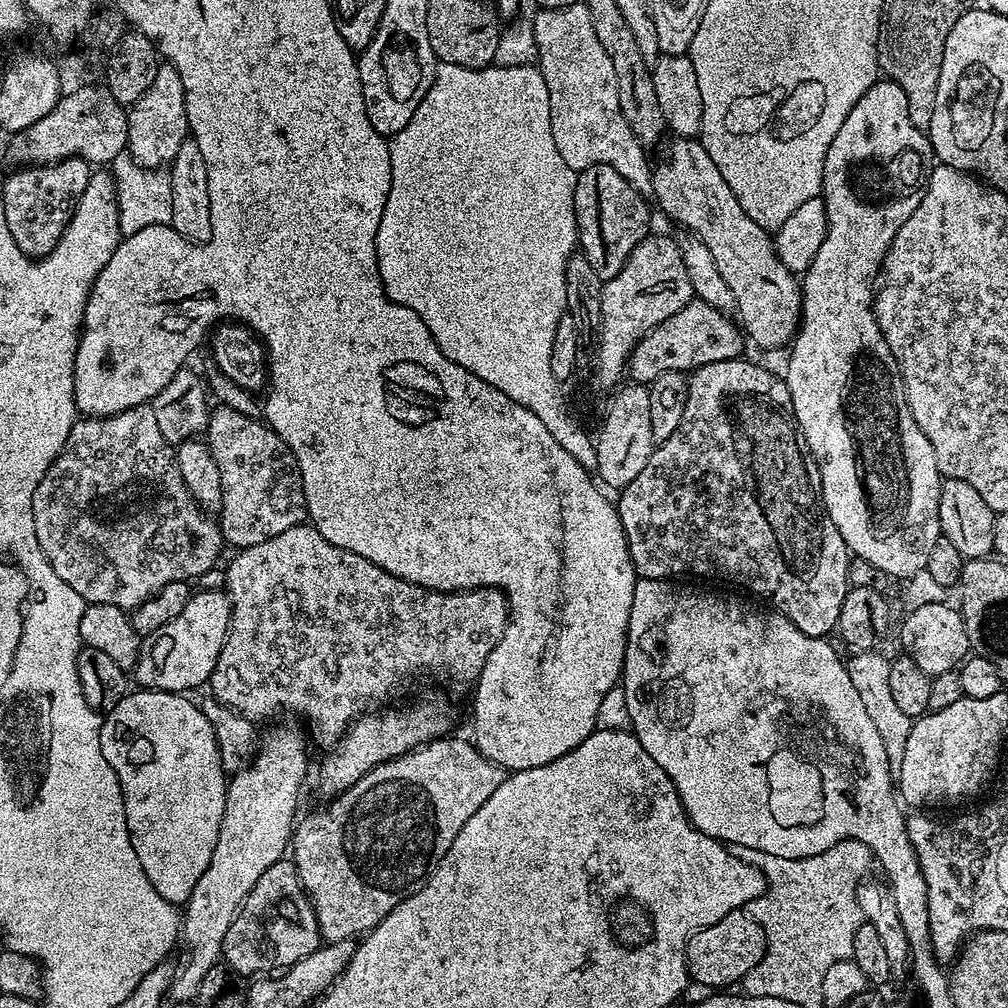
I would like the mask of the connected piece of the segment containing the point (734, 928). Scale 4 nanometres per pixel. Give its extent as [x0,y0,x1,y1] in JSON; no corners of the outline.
[686,910,768,990]

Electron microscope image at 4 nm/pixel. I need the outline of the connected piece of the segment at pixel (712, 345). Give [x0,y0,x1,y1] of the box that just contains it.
[627,298,746,386]

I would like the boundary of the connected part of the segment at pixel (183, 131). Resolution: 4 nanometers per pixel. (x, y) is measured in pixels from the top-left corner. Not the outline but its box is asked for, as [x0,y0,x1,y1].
[127,62,189,169]

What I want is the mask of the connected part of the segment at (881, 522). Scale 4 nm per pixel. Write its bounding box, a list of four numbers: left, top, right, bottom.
[782,79,942,578]

